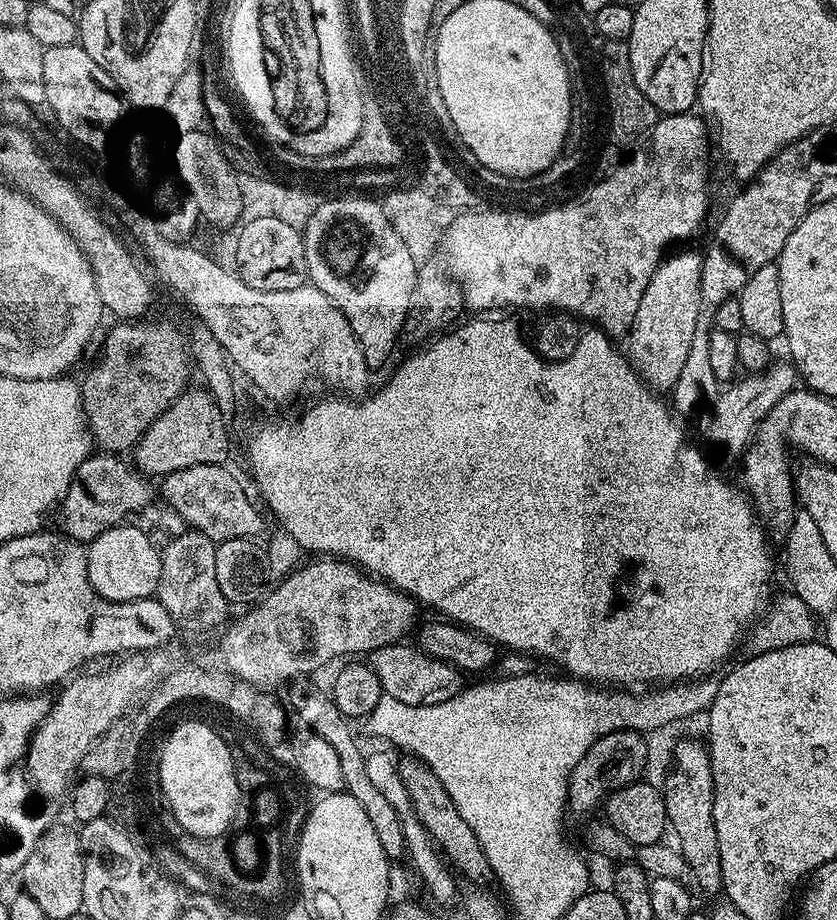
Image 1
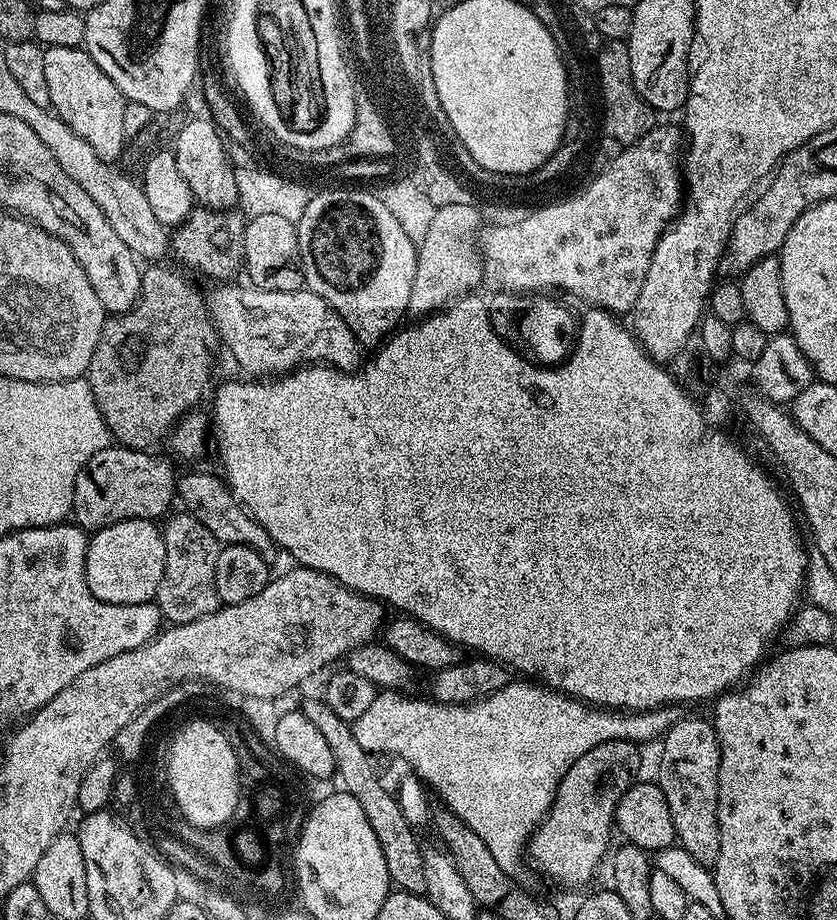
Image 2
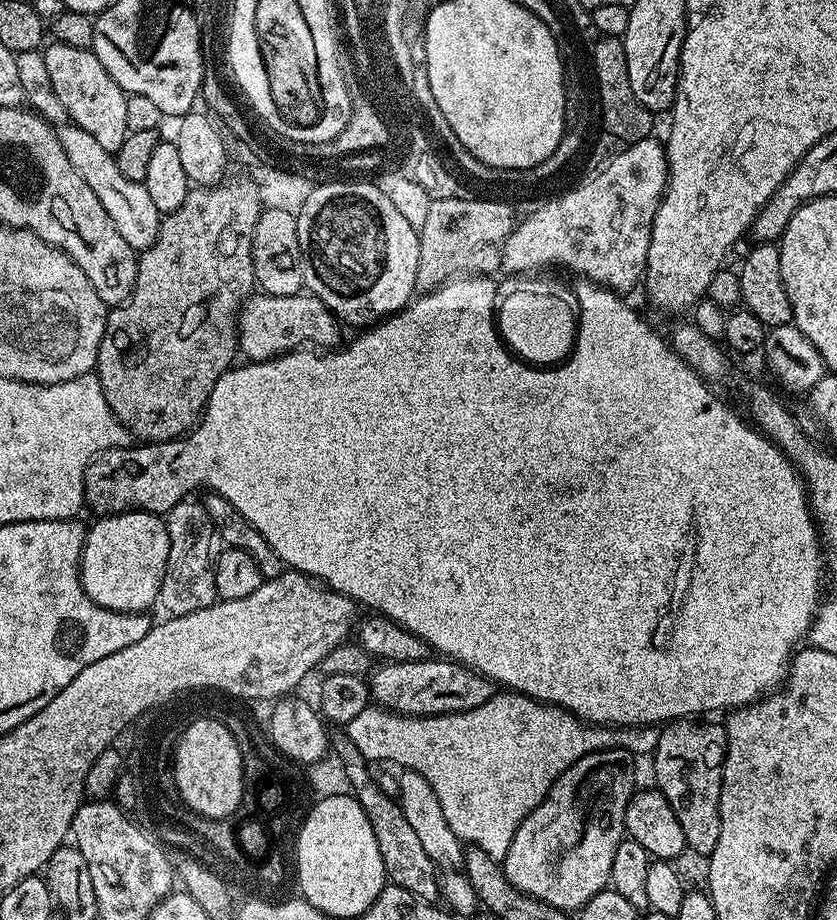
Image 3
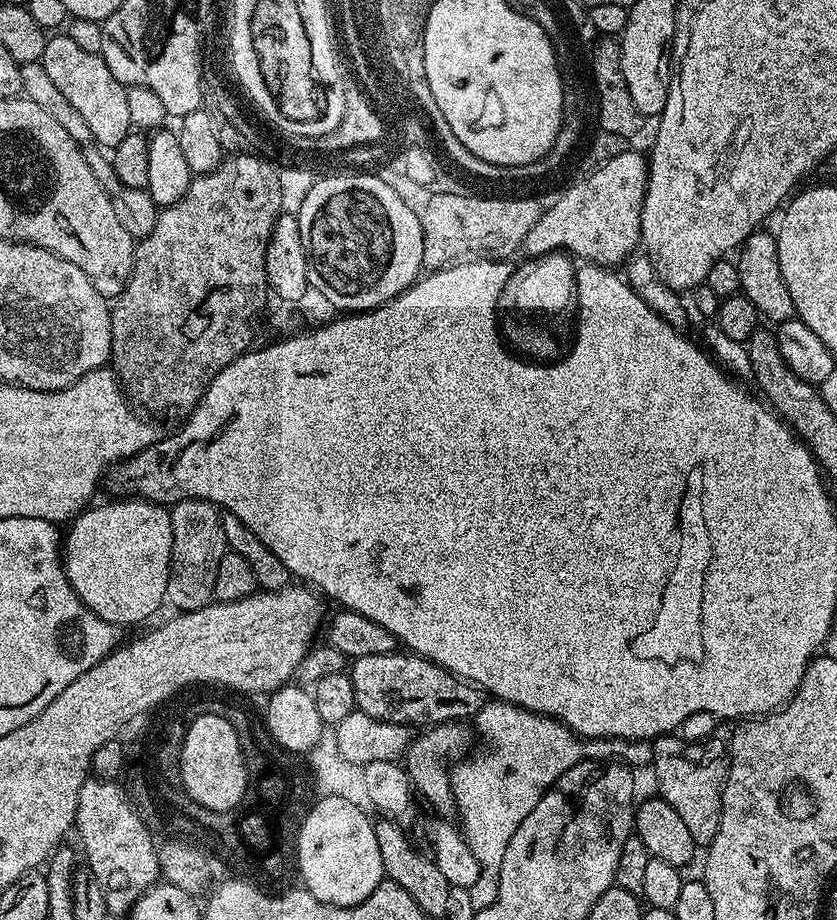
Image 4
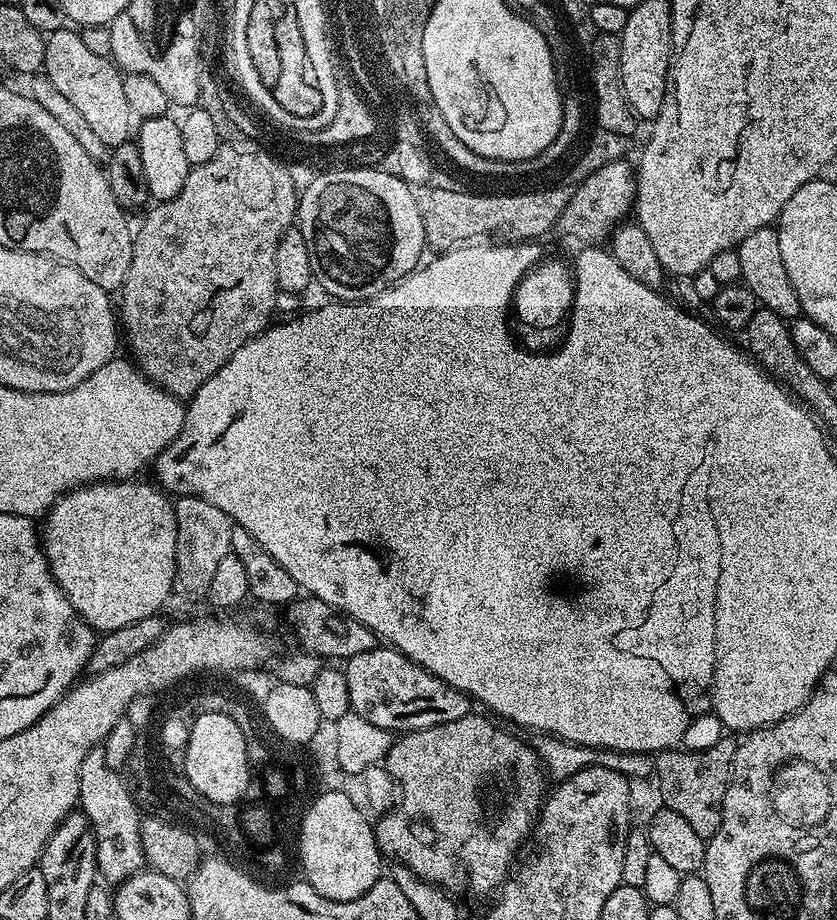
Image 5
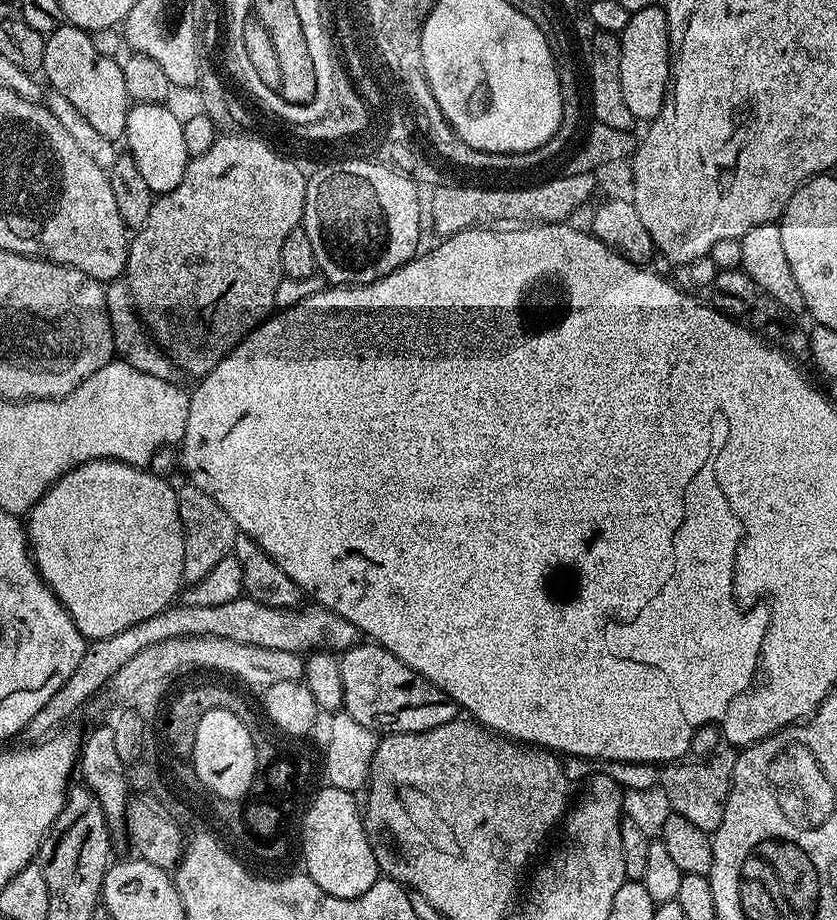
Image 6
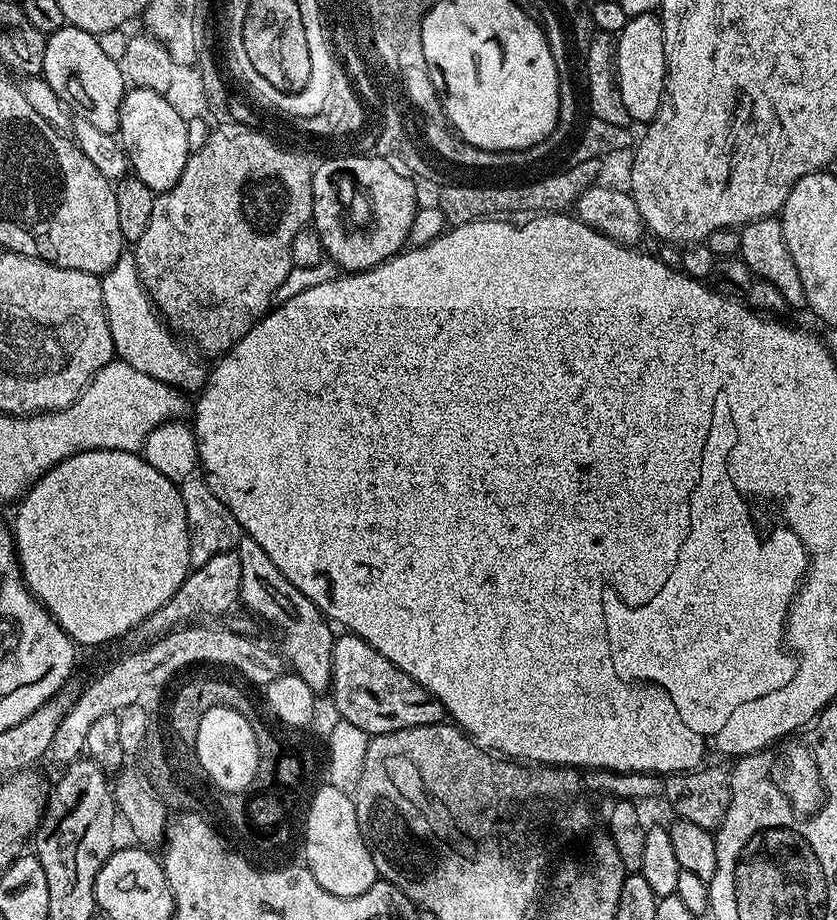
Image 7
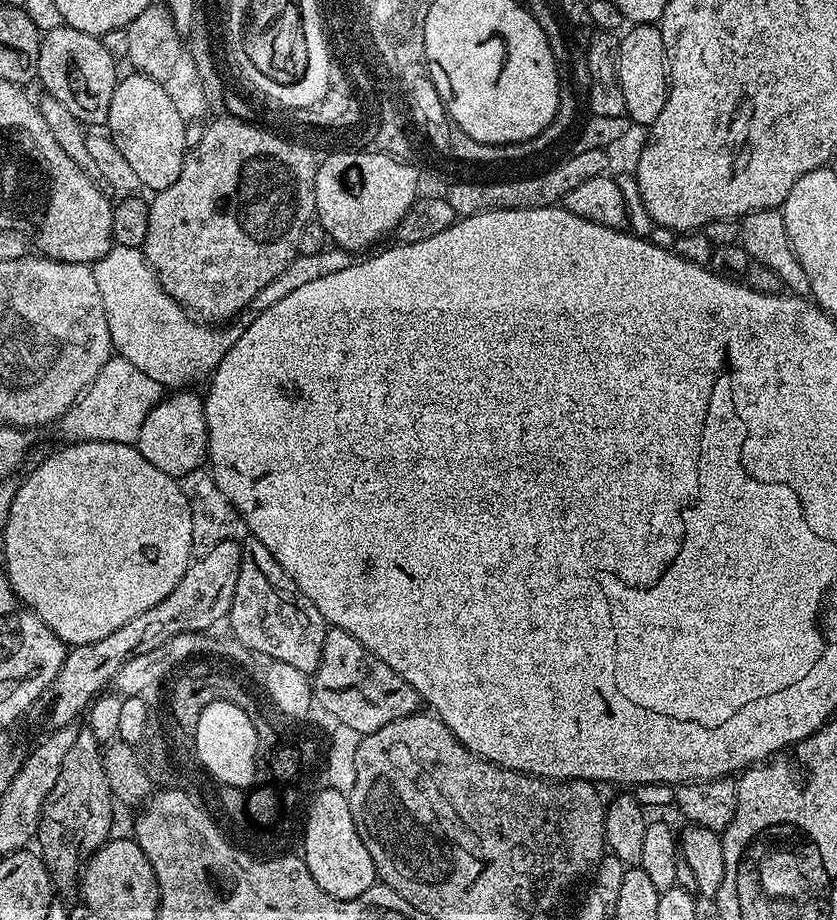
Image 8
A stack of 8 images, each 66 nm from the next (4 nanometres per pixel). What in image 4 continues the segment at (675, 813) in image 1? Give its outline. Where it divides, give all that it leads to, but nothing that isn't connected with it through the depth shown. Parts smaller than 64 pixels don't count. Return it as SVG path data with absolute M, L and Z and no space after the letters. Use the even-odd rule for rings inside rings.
M726 731L716 732L709 740L679 740L679 735L669 734L657 736L654 741L656 758L656 784L660 787L659 799L665 800L674 811L681 816L683 824L690 829L690 835L698 846L711 844L714 834L718 834L718 826L722 822L722 794L724 783L728 777L728 761L730 759L730 736Z

